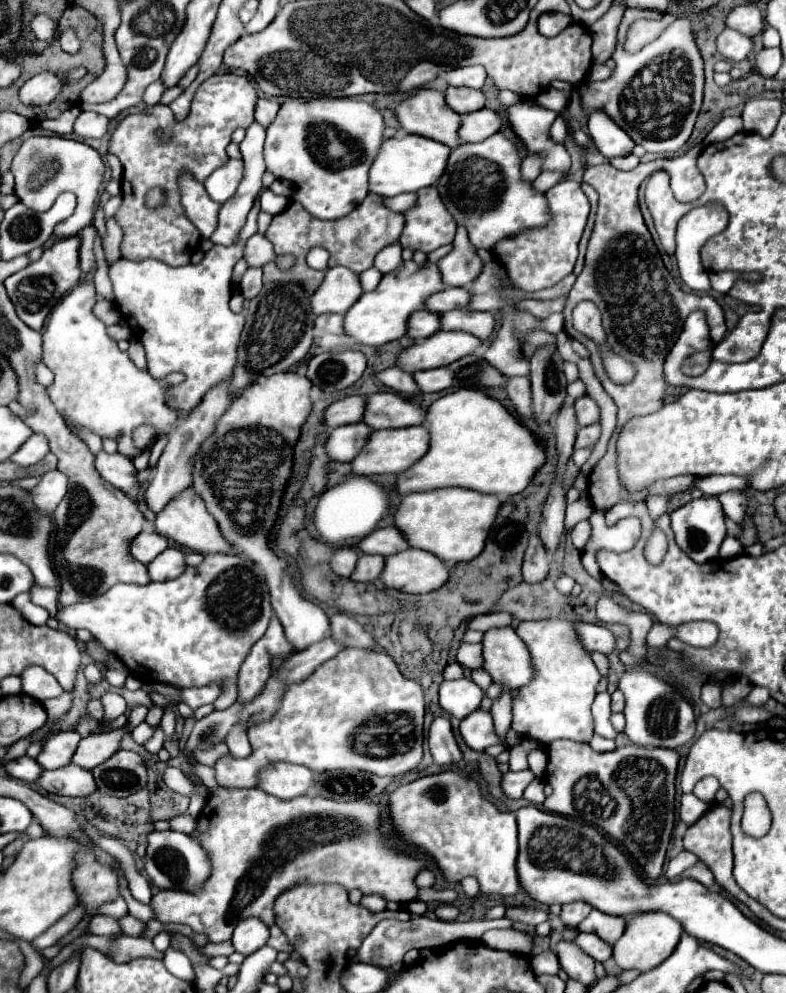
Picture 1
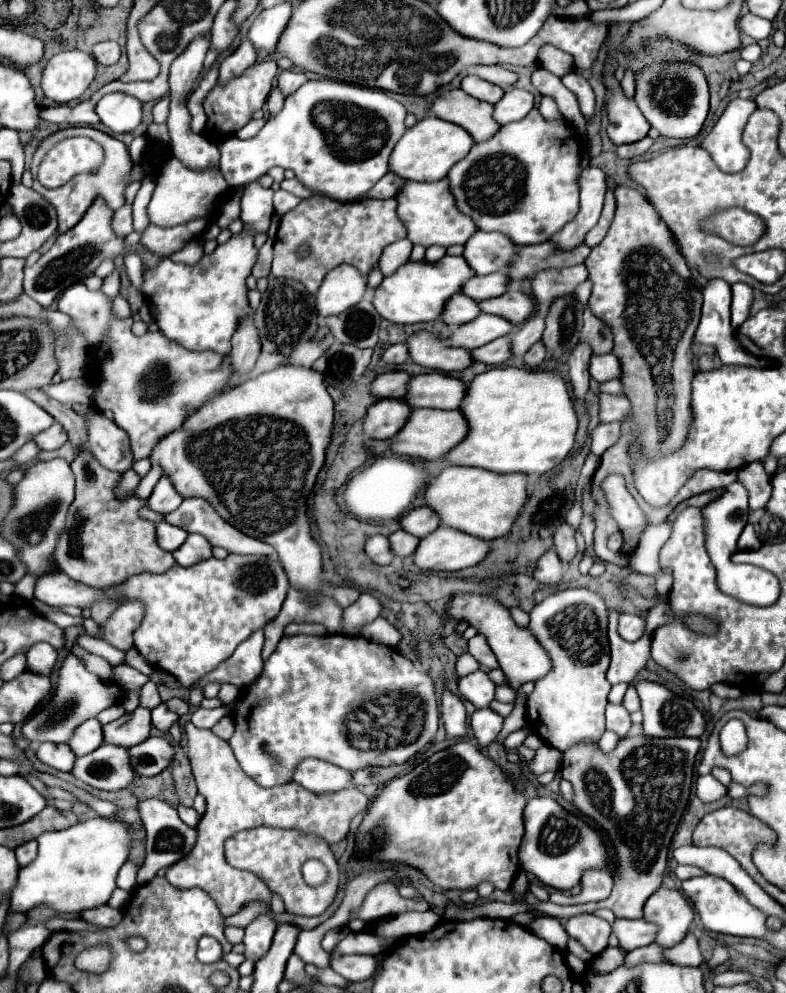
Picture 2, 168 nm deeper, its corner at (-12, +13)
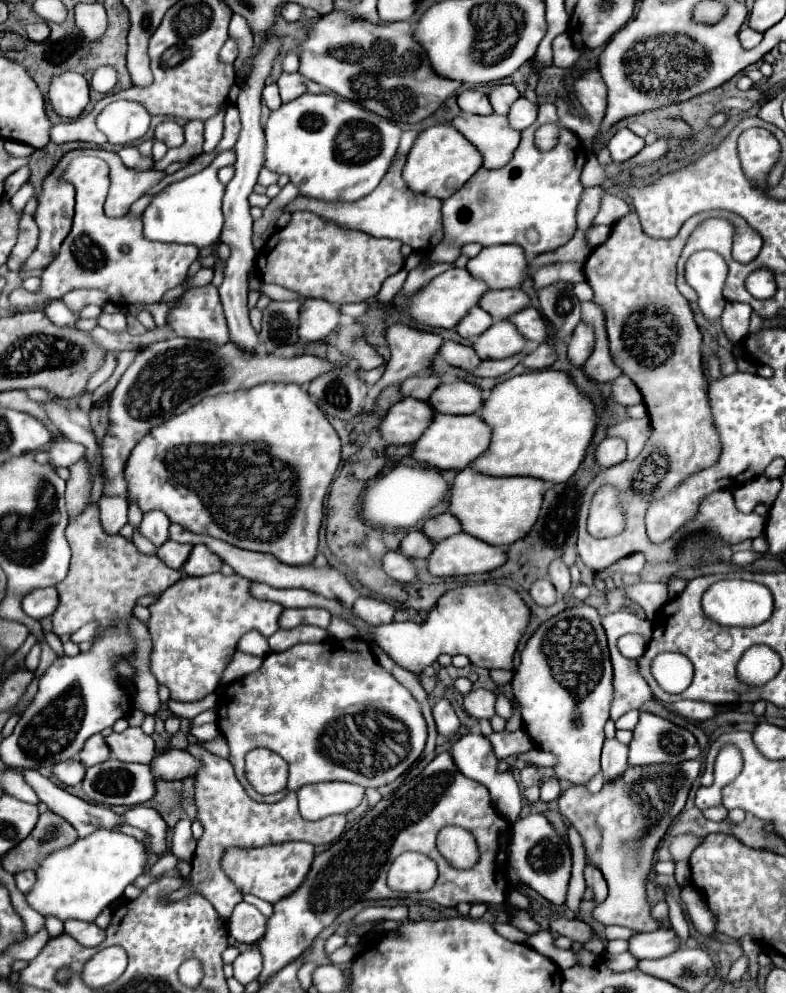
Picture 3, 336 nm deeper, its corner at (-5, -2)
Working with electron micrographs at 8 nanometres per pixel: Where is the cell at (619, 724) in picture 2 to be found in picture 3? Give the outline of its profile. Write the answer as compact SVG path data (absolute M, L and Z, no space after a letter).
M606 739L602 749L602 773L604 781L616 781L628 769L628 747L618 739Z

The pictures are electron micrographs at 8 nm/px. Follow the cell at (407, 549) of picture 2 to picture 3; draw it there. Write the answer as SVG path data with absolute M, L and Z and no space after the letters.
M410 531L404 537L404 541L400 545L400 551L404 555L408 555L410 559L426 559L432 553L434 545L436 545L436 541L428 539L422 531Z

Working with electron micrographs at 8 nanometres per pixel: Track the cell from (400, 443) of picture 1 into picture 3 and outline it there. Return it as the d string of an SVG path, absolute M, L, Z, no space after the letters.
M436 415L428 431L414 443L412 457L436 469L464 469L482 455L492 439L492 427L478 415Z

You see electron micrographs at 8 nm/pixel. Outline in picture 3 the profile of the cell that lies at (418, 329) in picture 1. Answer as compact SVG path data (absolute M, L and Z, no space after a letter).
M472 307L472 313L468 315L468 319L460 321L456 325L456 331L462 335L462 337L478 337L482 335L490 325L492 325L492 317L480 309L480 307Z

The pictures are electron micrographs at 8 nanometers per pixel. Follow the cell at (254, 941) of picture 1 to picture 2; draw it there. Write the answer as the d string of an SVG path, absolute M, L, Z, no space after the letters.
M259 914L247 928L245 928L245 956L251 960L261 958L273 940L277 922L269 914Z

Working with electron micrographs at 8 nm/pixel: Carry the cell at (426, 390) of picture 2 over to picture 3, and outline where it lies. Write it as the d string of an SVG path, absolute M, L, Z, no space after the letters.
M454 381L440 385L428 399L438 413L468 415L476 413L484 403L484 391L468 381Z

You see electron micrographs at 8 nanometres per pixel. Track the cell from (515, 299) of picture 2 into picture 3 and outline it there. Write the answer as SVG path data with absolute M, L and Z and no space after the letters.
M526 307L524 311L516 313L510 317L510 321L518 327L518 331L536 343L544 343L550 339L550 327L546 323L546 319L542 319L540 311L534 307Z

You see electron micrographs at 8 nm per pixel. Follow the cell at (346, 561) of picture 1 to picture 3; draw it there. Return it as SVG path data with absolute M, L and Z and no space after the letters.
M392 551L384 555L384 571L388 571L388 575L392 575L396 581L404 583L412 583L418 579L412 559L406 557L402 551Z

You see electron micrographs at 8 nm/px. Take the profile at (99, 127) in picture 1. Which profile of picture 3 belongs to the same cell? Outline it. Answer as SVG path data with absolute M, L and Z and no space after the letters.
M114 101L98 115L98 129L112 145L126 145L146 135L152 115L134 101Z

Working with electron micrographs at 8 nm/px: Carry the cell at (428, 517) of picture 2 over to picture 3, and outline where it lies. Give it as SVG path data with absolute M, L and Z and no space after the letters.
M446 511L446 513L442 513L434 519L428 519L422 529L424 529L424 535L432 535L432 539L438 541L438 539L446 539L450 535L460 533L462 525L460 525L460 521L456 519L454 513Z

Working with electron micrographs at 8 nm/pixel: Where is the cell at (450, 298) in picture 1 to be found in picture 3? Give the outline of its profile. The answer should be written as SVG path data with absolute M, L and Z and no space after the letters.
M504 289L504 291L488 291L480 299L480 307L492 315L492 319L508 319L516 311L522 311L530 305L528 295L522 289Z

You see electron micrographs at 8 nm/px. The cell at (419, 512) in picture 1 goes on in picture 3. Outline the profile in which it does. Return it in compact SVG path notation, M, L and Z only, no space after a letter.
M466 467L454 479L450 511L460 515L466 533L486 543L508 547L532 531L540 515L544 491L544 481L536 477L492 477Z

